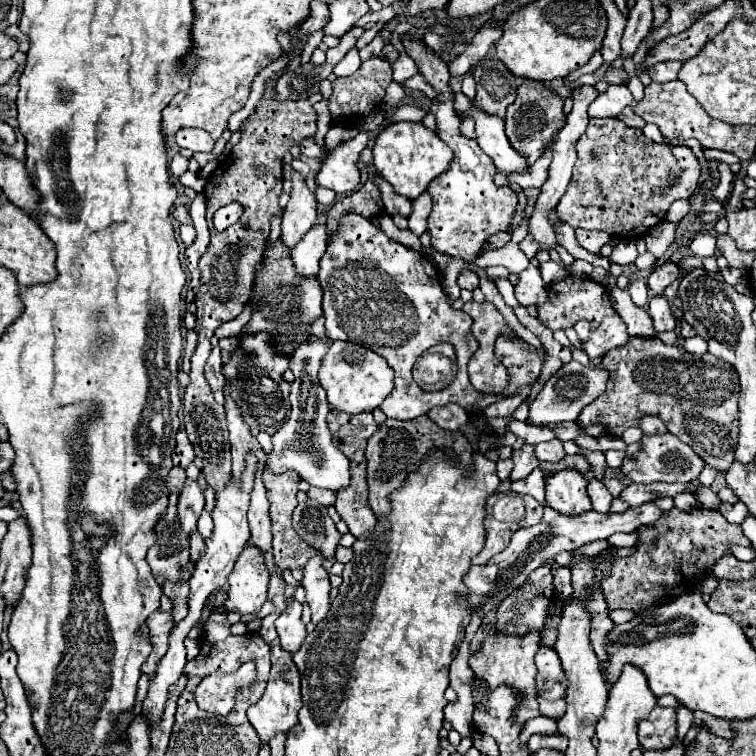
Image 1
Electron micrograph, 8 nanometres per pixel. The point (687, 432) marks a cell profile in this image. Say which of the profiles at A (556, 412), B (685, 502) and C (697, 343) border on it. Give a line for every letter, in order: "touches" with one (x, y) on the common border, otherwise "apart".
A: touches (600, 394)
B: apart
C: touches (693, 353)

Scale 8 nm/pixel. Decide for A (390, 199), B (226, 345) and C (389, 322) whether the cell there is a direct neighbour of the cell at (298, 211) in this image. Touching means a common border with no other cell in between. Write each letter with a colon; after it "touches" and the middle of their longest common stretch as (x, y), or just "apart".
A: apart
B: touches (284, 244)
C: apart

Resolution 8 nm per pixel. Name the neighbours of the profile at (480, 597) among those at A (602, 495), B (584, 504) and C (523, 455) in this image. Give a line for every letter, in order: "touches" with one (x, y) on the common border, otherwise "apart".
A: touches (599, 511)
B: touches (566, 514)
C: apart

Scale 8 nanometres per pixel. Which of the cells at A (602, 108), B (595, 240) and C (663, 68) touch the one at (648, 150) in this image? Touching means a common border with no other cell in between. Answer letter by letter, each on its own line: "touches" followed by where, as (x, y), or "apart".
A: touches (604, 117)
B: touches (594, 229)
C: apart

